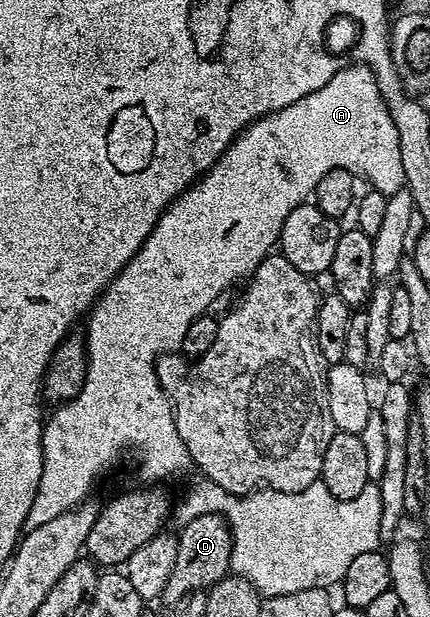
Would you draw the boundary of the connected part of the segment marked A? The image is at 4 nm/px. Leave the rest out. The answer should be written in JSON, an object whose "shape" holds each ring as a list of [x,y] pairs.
{"shape":[[[350,63],[347,69],[346,66],[339,68],[338,73],[332,75],[332,79],[328,79],[328,83],[324,83],[324,87],[320,87],[318,91],[312,91],[310,95],[304,95],[302,99],[296,99],[288,107],[284,107],[275,113],[268,113],[265,117],[260,118],[259,121],[254,121],[251,125],[246,126],[235,137],[230,146],[222,152],[218,162],[208,172],[203,173],[201,178],[195,181],[189,189],[185,189],[172,204],[166,207],[160,215],[156,227],[148,234],[146,242],[140,247],[140,251],[136,251],[133,259],[110,280],[110,284],[100,294],[98,300],[94,303],[94,308],[88,314],[90,326],[87,327],[86,333],[84,332],[86,382],[80,387],[80,391],[73,399],[59,404],[55,408],[58,410],[55,411],[54,418],[51,421],[49,418],[42,427],[42,474],[40,475],[40,487],[36,491],[36,499],[34,500],[35,510],[50,509],[46,511],[63,513],[82,504],[83,501],[91,496],[90,488],[101,479],[102,473],[109,471],[122,453],[134,453],[135,459],[138,460],[138,473],[146,480],[143,481],[146,483],[158,483],[161,482],[158,481],[161,477],[170,477],[173,473],[180,472],[181,469],[191,468],[192,462],[188,455],[188,447],[184,447],[184,439],[180,439],[180,435],[176,431],[174,413],[170,410],[170,398],[166,396],[166,392],[162,389],[162,384],[158,381],[156,366],[163,355],[170,355],[175,351],[181,350],[184,343],[184,334],[188,332],[190,324],[197,317],[203,316],[209,310],[206,308],[225,289],[232,288],[241,277],[243,279],[249,278],[253,274],[254,268],[265,257],[270,256],[272,250],[279,244],[282,228],[284,227],[284,219],[288,219],[288,215],[292,215],[294,208],[303,204],[313,194],[315,187],[320,183],[320,179],[324,179],[324,175],[328,175],[328,171],[333,169],[343,169],[354,174],[355,178],[358,179],[367,177],[370,180],[370,183],[368,183],[370,189],[375,189],[387,195],[399,192],[406,184],[396,123],[392,119],[390,110],[386,108],[382,92],[378,89],[376,75],[367,65],[361,63]]]}

